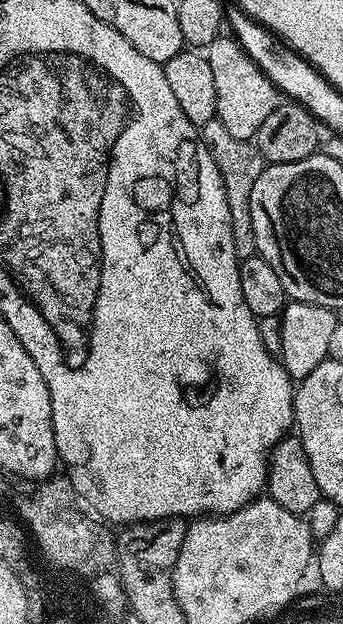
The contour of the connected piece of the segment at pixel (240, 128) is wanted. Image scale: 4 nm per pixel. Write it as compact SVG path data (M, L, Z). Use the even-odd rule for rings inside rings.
M220 33L205 48L209 70L213 73L213 86L217 89L217 109L215 118L225 125L225 130L238 139L254 140L257 129L269 118L269 113L277 109L281 102L281 92L275 82L267 76L249 57L249 53L239 44L238 39L227 33Z

